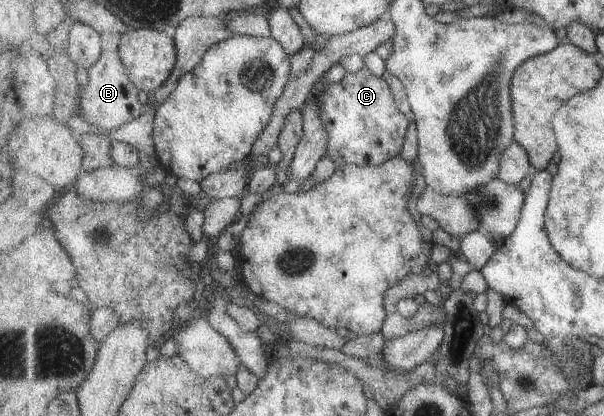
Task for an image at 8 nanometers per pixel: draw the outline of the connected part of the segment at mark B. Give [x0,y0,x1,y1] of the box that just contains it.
[80,52,145,132]

